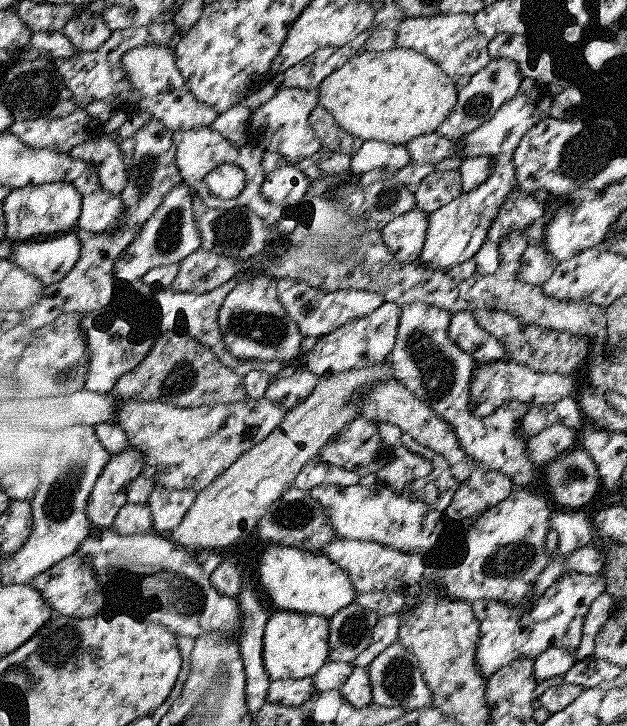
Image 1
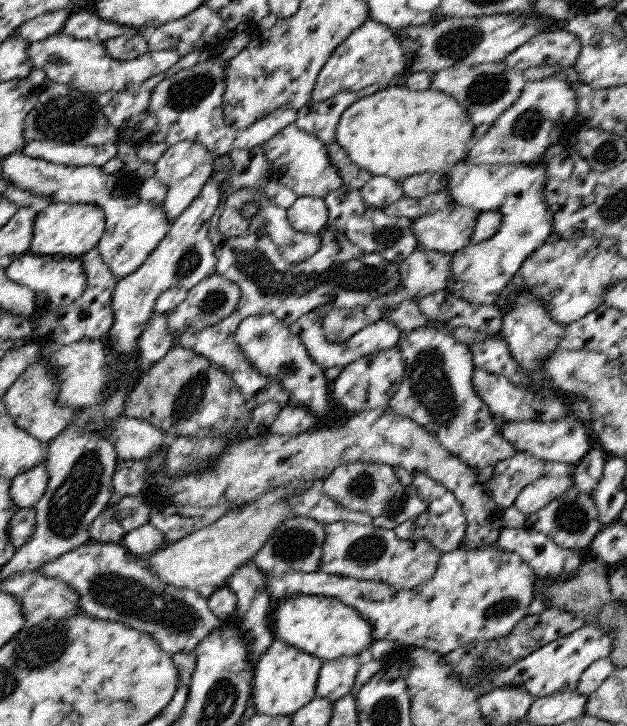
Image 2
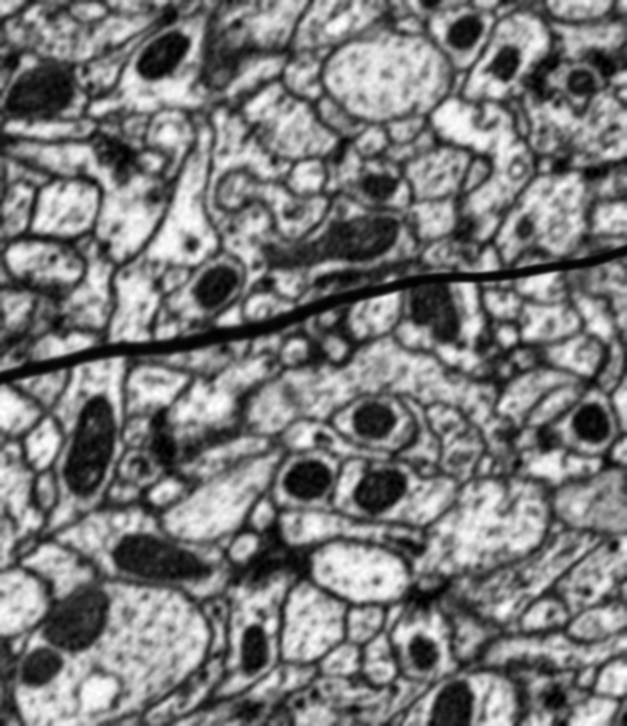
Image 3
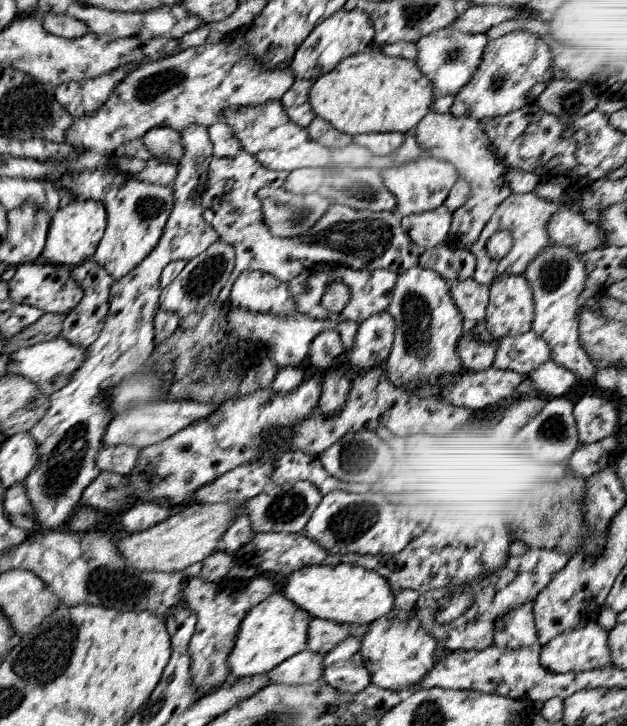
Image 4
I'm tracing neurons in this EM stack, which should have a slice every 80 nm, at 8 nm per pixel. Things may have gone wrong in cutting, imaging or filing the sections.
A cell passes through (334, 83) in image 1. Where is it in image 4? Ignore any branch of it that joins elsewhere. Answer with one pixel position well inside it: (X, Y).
(362, 95)

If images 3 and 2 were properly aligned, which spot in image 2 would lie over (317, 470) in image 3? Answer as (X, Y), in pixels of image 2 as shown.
(302, 532)

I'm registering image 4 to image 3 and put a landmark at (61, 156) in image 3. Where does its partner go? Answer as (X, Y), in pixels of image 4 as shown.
(62, 184)

